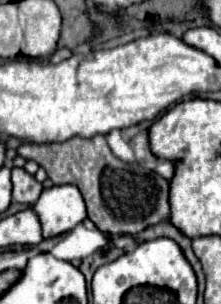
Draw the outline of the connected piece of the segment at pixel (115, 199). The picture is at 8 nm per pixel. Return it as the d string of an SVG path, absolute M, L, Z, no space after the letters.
M94 136L94 138L70 138L62 144L20 144L16 148L16 152L26 158L26 160L34 160L38 162L38 166L42 166L48 174L48 178L54 184L74 184L80 188L82 198L86 202L88 208L88 218L94 222L94 226L110 236L134 236L140 234L142 230L160 224L164 220L170 218L170 180L162 178L160 174L156 174L154 170L142 168L140 164L126 164L120 158L116 158L112 154L112 150L106 144L104 136Z

